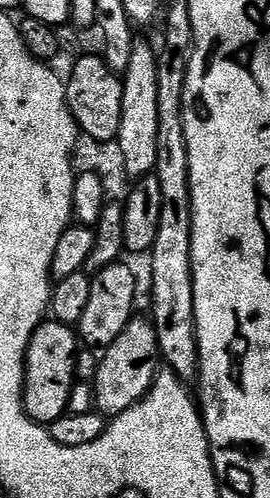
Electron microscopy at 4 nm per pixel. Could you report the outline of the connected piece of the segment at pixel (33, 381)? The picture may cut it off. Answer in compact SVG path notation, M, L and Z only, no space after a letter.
M46 319L31 335L25 352L25 379L21 391L21 402L25 405L25 414L38 425L48 427L52 421L59 419L67 412L71 399L71 387L78 380L78 352L79 337L72 325Z

